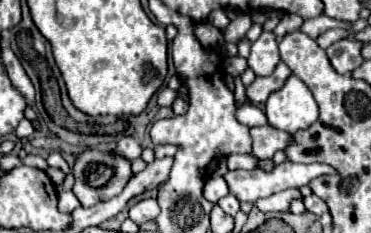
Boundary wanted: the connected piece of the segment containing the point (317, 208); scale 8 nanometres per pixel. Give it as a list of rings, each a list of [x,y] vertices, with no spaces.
[[[312,194],[312,196],[308,196],[308,198],[304,198],[304,204],[306,204],[306,208],[308,208],[308,212],[312,212],[312,214],[316,214],[316,216],[322,216],[326,210],[328,210],[328,206],[326,206],[326,202],[322,200],[322,198],[318,198],[316,194]]]

